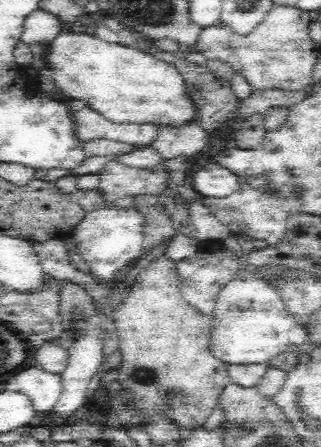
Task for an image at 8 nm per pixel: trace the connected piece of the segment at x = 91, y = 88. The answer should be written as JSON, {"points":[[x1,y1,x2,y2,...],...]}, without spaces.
{"points":[[61,32,53,43,49,43,47,58,49,58,50,71,59,93,66,97,81,100,88,107,96,110,102,117,116,124,143,124,149,123,157,127,182,127,199,121,200,112,196,102,193,101,191,90,185,79,172,62,156,58,147,50,124,46,123,44,103,41,93,34,79,32]]}

